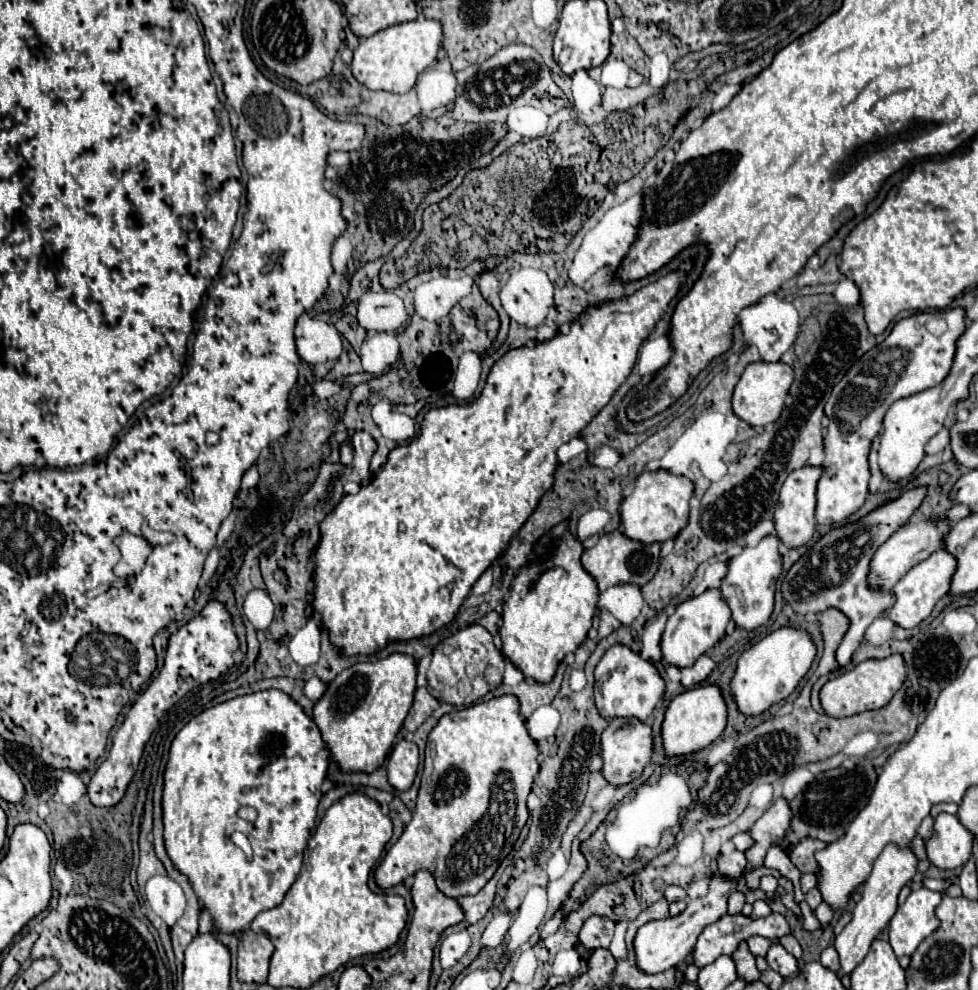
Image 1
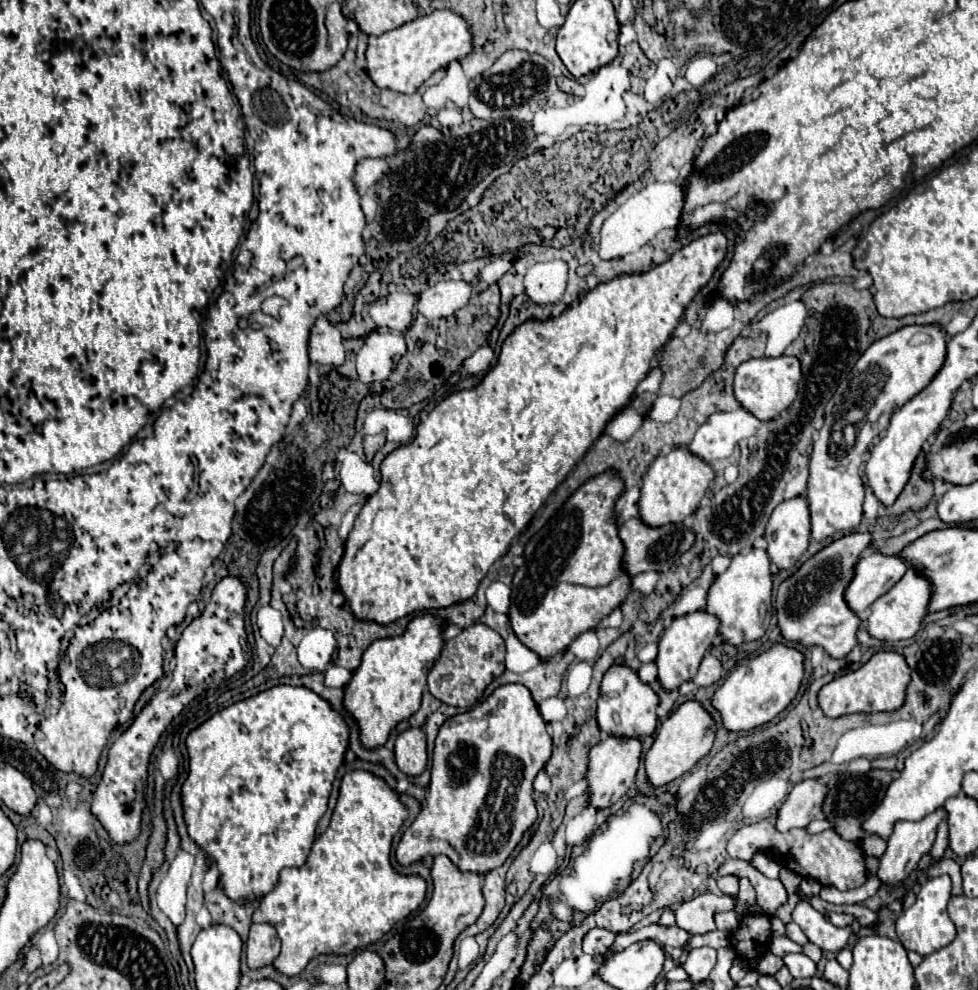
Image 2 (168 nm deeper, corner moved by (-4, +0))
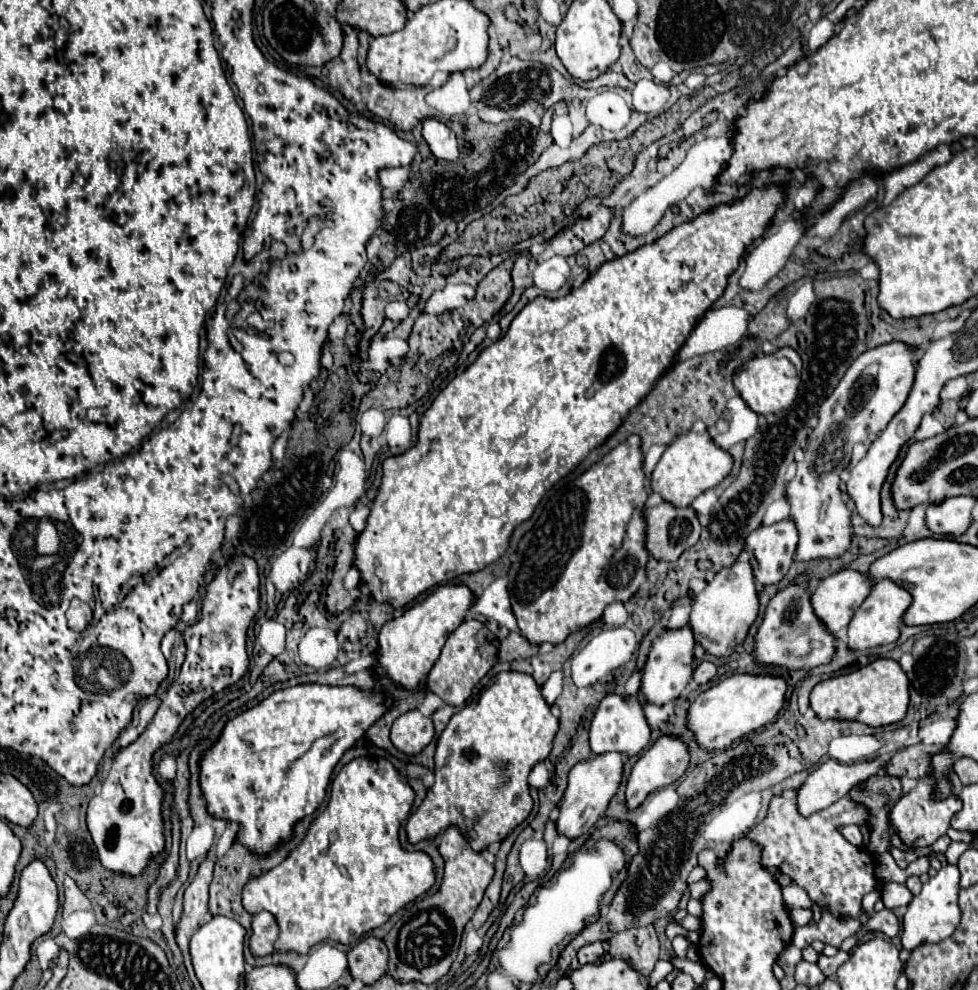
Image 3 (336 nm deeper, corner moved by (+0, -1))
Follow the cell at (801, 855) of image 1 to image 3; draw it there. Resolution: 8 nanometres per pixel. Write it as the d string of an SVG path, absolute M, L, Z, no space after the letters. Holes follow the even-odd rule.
M793 795L773 797L767 817L749 829L745 837L759 845L763 867L775 867L783 875L789 875L799 887L809 893L815 903L821 907L827 905L833 915L843 913L847 917L859 917L863 895L871 893L877 887L875 863L865 849L851 845L837 831L837 827L863 825L865 819L865 809L851 803L849 799L839 799L831 807L817 811L811 817L801 817L797 813Z

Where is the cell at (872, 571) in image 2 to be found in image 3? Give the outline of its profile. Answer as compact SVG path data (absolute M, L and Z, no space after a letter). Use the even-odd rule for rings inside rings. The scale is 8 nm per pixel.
M841 569L833 575L829 575L827 579L823 579L823 583L815 589L815 593L811 595L811 603L815 609L815 615L827 625L827 629L835 635L835 646L837 655L837 645L839 645L839 637L847 636L848 626L851 623L851 617L855 615L855 609L859 609L859 605L867 599L867 593L871 593L871 577L867 577L867 573L861 571L853 571L853 569Z

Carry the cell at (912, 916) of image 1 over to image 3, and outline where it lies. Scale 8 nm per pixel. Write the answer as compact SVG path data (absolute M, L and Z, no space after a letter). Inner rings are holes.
M943 865L937 875L933 875L927 883L923 883L923 889L919 895L913 897L913 901L907 907L907 913L903 917L901 927L901 945L907 951L917 949L925 943L939 943L955 933L959 927L959 907L957 907L957 893L959 893L959 869L957 865Z

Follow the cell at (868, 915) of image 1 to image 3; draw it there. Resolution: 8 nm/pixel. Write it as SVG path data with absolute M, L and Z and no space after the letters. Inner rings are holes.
M919 779L917 787L913 787L909 793L905 793L889 813L891 833L895 833L913 851L929 847L941 835L945 835L947 829L949 829L951 817L961 809L961 801L955 795L949 795L947 799L941 799L941 801L933 801L931 799L931 789L933 789L931 779Z

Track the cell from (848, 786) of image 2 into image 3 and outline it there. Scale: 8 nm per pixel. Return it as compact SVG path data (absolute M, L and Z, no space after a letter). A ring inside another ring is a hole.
M877 773L869 777L865 783L855 785L847 799L863 805L869 813L865 829L871 835L871 851L873 855L881 855L887 851L889 843L889 809L901 797L901 783L897 777L887 773Z

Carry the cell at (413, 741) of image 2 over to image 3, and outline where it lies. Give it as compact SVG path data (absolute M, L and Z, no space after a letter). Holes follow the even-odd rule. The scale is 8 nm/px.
M421 711L403 713L391 727L393 745L405 755L419 755L433 739L433 721Z

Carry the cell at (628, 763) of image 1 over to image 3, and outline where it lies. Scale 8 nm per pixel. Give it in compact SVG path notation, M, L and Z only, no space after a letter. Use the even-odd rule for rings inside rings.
M603 753L603 755L593 755L591 759L585 759L577 763L569 771L569 785L567 791L561 799L561 811L557 819L557 831L567 835L569 839L575 839L583 833L587 833L601 815L605 815L609 801L617 793L619 785L623 779L623 755L621 753Z

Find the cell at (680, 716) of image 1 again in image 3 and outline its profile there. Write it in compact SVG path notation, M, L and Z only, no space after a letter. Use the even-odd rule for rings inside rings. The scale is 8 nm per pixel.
M663 735L663 737L659 737L639 757L639 761L633 765L633 771L631 771L629 781L627 781L627 791L625 791L625 795L627 795L627 807L635 809L655 789L661 789L661 787L667 787L667 785L675 783L687 771L687 767L689 767L689 745L687 745L687 741L683 741L677 735Z

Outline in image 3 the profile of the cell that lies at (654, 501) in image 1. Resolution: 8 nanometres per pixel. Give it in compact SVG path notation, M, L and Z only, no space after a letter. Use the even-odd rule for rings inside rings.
M689 431L689 433L679 435L665 449L661 461L657 463L657 467L653 469L653 475L651 475L651 493L657 493L657 495L661 495L663 501L683 509L683 507L689 507L697 495L715 487L717 483L721 483L729 475L731 467L733 467L731 455L721 451L711 441L707 431L703 431L703 433Z

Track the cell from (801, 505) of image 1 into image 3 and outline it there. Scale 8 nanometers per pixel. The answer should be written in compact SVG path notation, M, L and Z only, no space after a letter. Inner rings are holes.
M791 519L777 521L773 525L761 525L745 539L745 549L755 561L755 579L761 585L779 583L795 557L797 529Z

